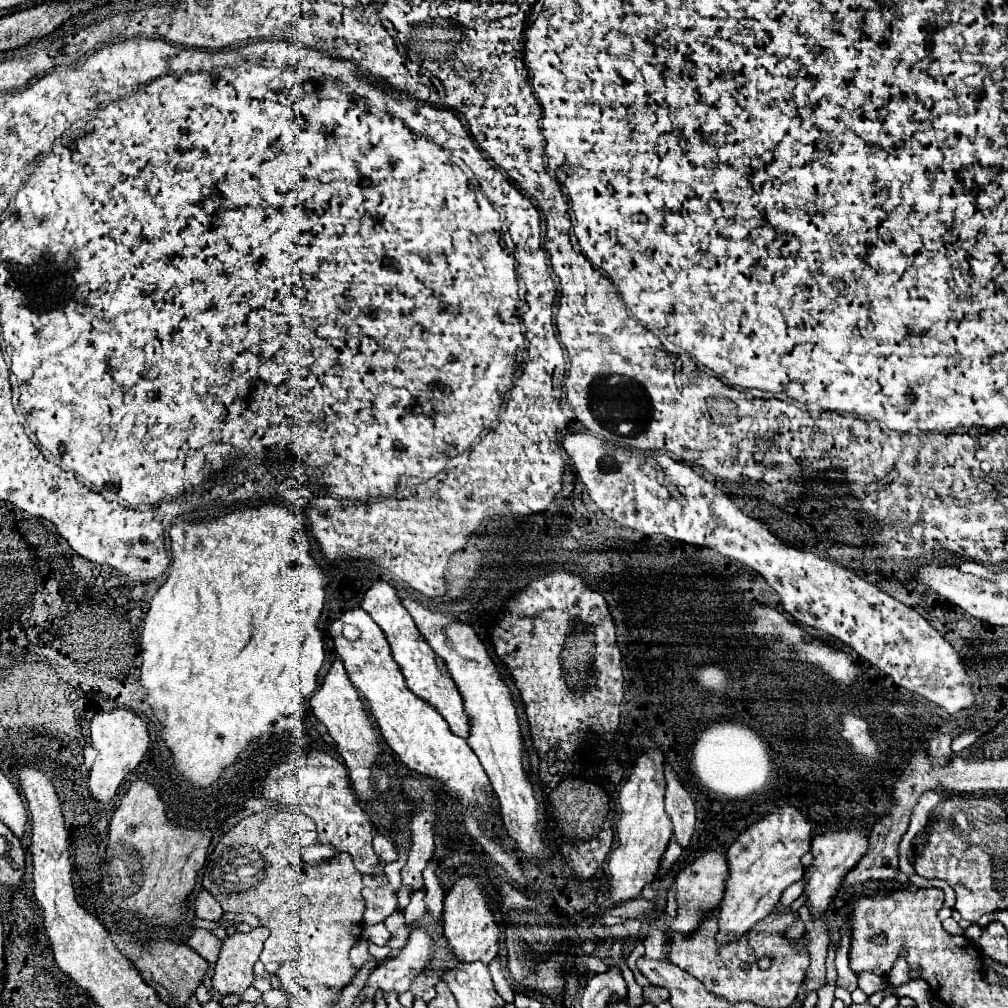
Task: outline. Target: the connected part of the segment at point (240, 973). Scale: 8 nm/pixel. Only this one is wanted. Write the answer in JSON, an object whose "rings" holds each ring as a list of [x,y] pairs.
{"rings":[[[255,927],[251,933],[235,933],[223,939],[219,961],[213,969],[213,989],[217,993],[241,995],[253,985],[253,965],[267,937],[267,927]]]}

